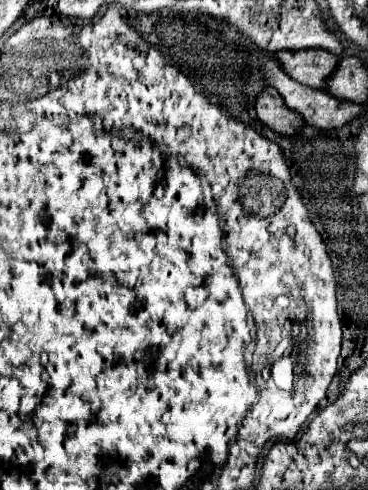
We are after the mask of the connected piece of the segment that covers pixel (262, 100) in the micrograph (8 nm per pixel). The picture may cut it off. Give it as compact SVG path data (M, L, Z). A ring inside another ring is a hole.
M266 87L256 95L258 119L280 135L294 135L304 123L298 113L290 111L274 87Z

